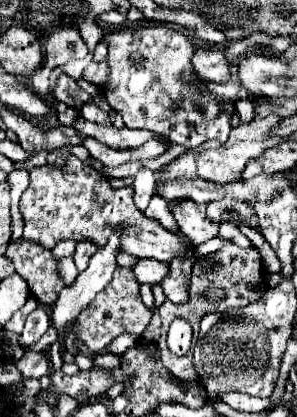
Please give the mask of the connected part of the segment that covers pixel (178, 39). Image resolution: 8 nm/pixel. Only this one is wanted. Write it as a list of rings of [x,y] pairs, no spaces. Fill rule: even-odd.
[[[144,26],[138,30],[108,32],[104,34],[102,40],[108,46],[106,64],[110,68],[108,82],[104,84],[104,98],[108,100],[112,110],[122,114],[122,120],[128,128],[150,128],[154,132],[162,132],[170,142],[180,144],[184,148],[196,148],[206,140],[218,140],[222,144],[228,140],[230,130],[232,130],[230,120],[234,114],[234,100],[218,96],[210,92],[208,88],[198,88],[202,78],[194,72],[194,66],[192,66],[192,56],[196,52],[192,38],[188,38],[180,30],[172,30],[166,26]],[[198,98],[214,100],[220,106],[218,120],[206,120],[202,106],[196,102]]]

